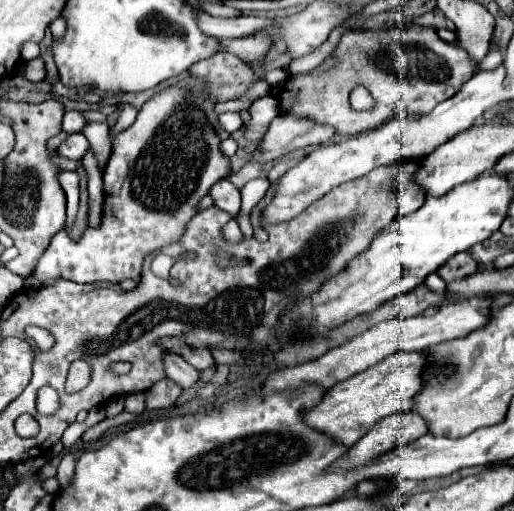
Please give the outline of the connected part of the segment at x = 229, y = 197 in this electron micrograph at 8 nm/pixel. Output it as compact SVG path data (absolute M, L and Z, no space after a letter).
M226 178L216 182L210 188L208 194L212 196L216 208L220 208L220 210L224 210L224 212L228 212L232 216L238 214L238 210L240 210L240 190L234 184L230 184Z

